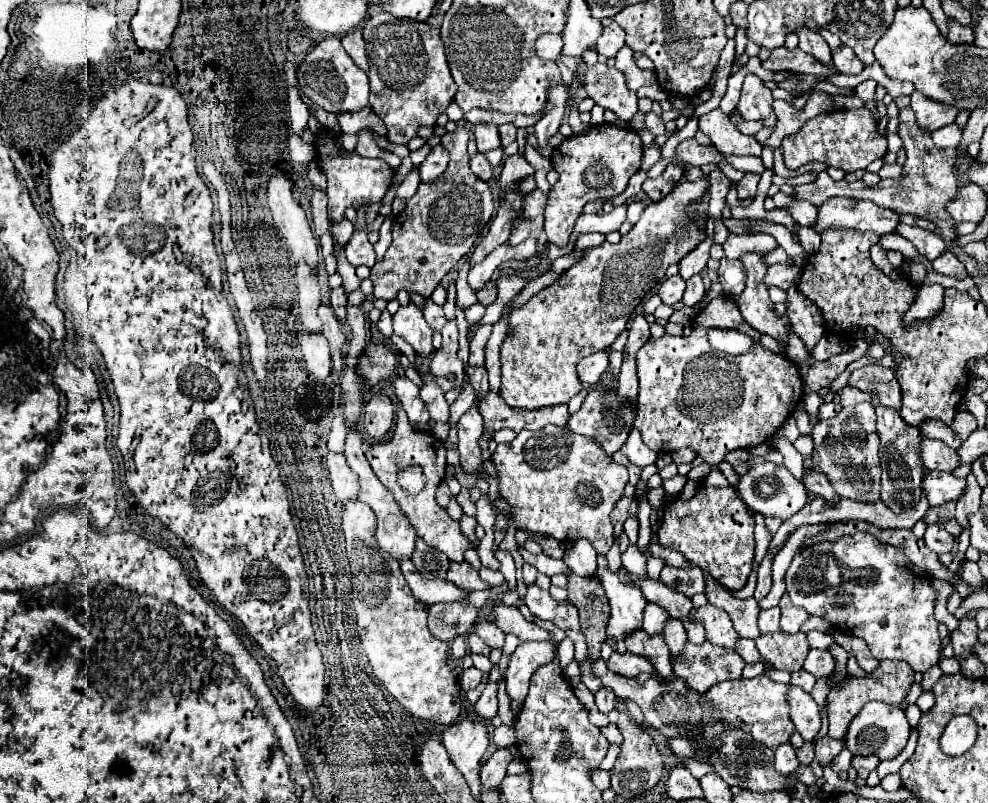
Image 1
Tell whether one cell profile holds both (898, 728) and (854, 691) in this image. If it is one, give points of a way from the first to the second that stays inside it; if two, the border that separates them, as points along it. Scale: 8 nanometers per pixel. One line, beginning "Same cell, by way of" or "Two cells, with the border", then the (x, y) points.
Two cells, with the border (844, 739), (851, 720), (861, 711), (861, 708), (865, 707), (865, 704), (879, 701), (885, 704), (899, 705)

